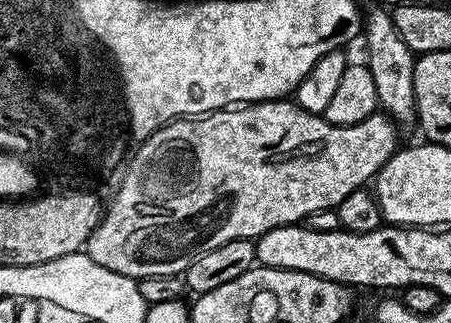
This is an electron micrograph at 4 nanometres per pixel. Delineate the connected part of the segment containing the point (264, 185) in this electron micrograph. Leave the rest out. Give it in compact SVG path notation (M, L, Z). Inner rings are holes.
M291 99L261 101L248 104L246 107L228 107L190 119L170 121L168 125L162 125L156 133L149 135L149 139L145 139L143 144L134 150L130 158L131 166L129 166L129 161L126 166L127 174L124 175L123 182L120 183L119 190L116 191L115 198L111 201L111 206L109 204L106 206L99 225L91 233L91 238L87 240L85 251L93 260L101 263L101 267L109 267L109 271L117 271L117 275L140 279L186 274L189 263L193 263L197 255L205 255L205 251L213 251L213 247L221 247L221 243L229 243L238 237L258 239L262 233L273 227L294 225L317 211L338 210L345 195L353 195L353 191L364 188L379 172L379 168L397 152L401 145L399 133L401 133L400 126L382 111L369 115L369 119L361 123L334 125L318 113L305 111Z

